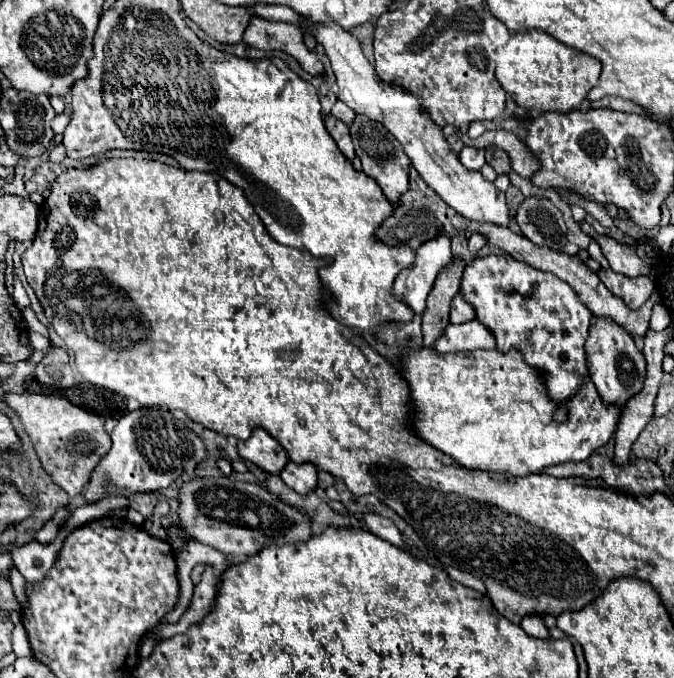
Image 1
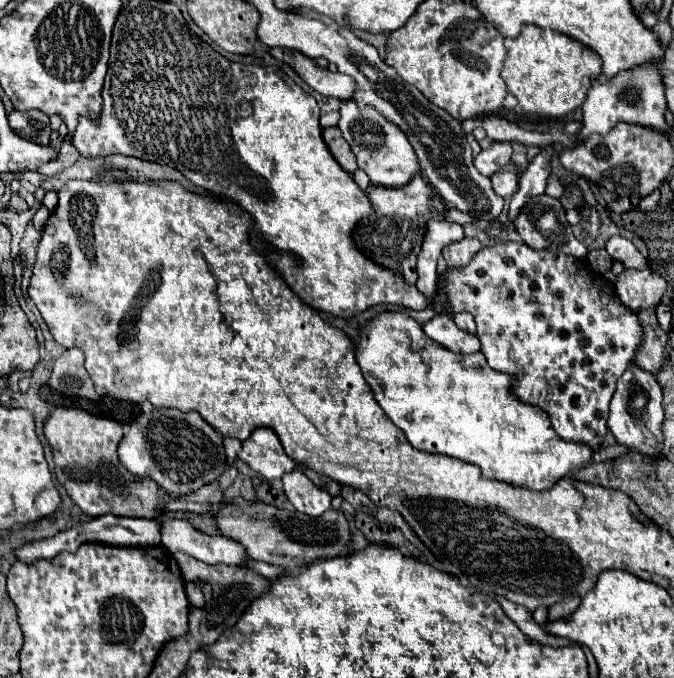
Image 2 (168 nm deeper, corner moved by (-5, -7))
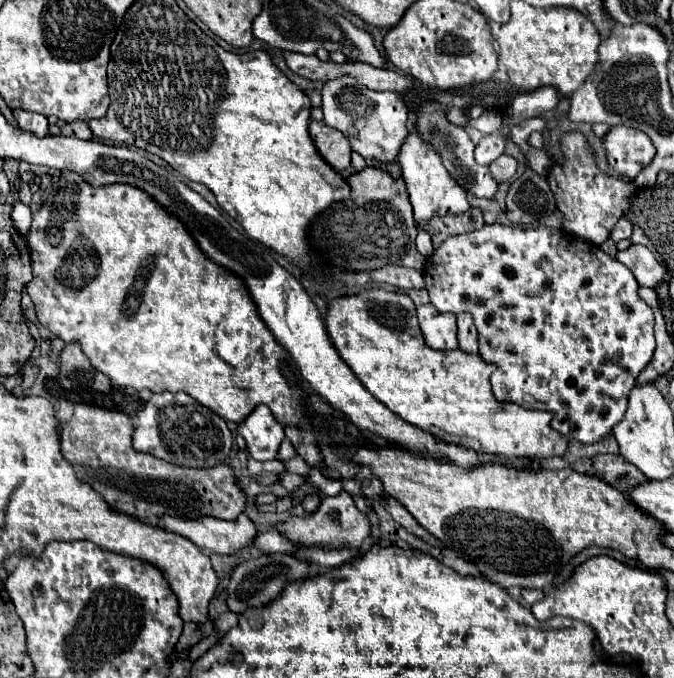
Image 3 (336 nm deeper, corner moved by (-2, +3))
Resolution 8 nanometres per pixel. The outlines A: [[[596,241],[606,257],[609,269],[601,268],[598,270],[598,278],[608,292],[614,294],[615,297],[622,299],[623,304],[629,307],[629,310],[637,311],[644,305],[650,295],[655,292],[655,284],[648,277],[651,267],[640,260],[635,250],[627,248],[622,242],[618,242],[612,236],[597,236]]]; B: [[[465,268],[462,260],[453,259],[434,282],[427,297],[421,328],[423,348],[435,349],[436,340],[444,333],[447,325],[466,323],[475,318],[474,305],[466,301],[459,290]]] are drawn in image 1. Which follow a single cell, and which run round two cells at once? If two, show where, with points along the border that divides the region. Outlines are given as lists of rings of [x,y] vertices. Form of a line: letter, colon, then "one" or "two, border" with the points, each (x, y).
A: two, border (609, 269), (611, 268), (616, 272), (631, 277), (644, 274), (647, 276)
B: two, border (460, 291), (449, 303), (448, 320), (451, 323)

